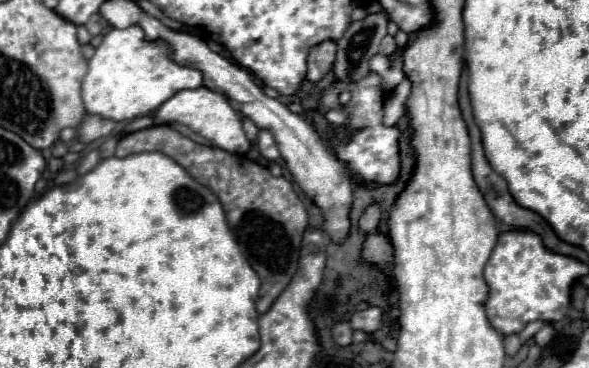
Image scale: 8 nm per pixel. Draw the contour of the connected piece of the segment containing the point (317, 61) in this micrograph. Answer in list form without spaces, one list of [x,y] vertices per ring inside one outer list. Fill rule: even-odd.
[[[325,41],[317,47],[311,49],[309,53],[309,71],[307,71],[307,79],[313,83],[319,83],[333,67],[335,61],[335,41]]]

